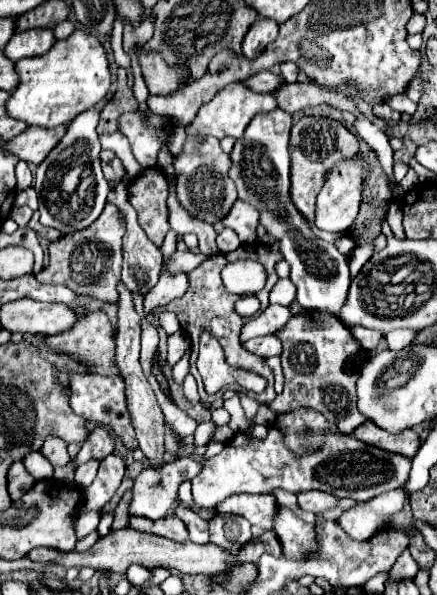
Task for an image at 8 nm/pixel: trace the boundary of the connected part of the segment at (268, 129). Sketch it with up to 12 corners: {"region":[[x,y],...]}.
{"region":[[258,113],[230,177],[280,241],[310,311],[340,317],[352,283],[290,201],[292,115]]}

